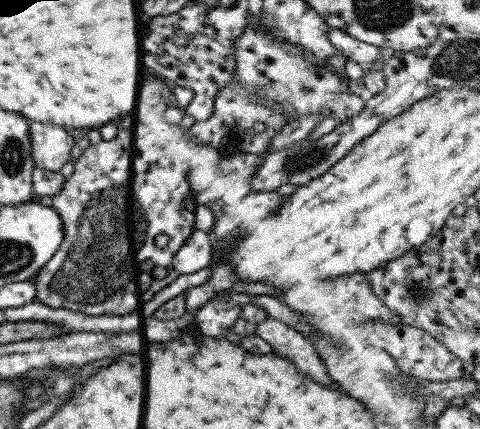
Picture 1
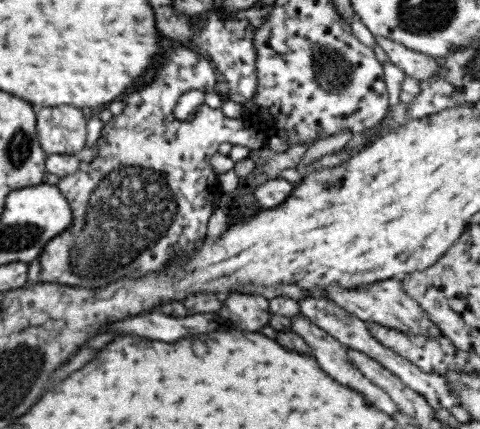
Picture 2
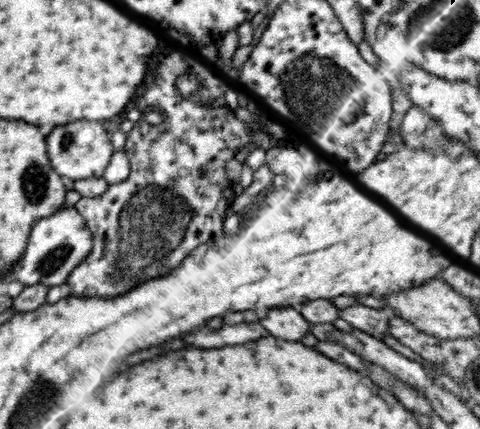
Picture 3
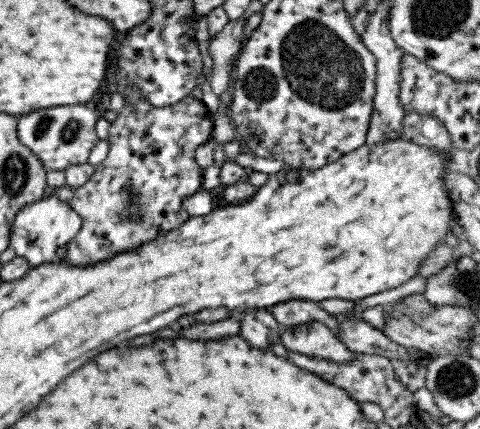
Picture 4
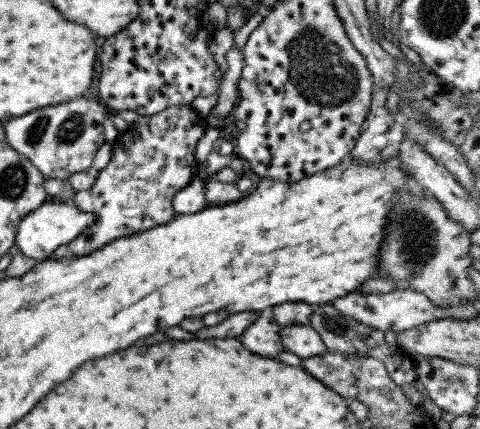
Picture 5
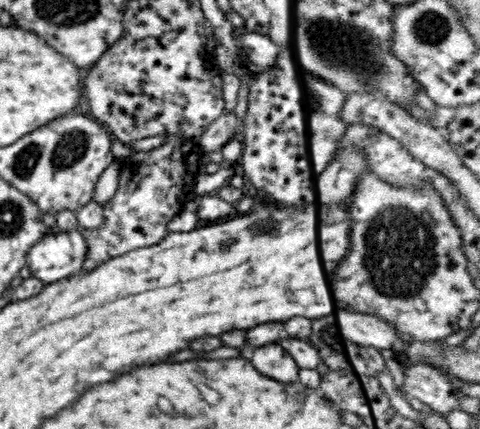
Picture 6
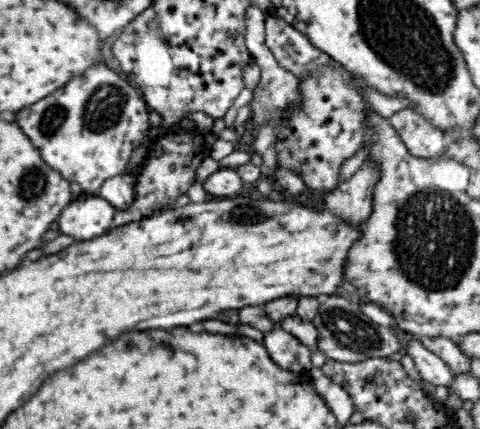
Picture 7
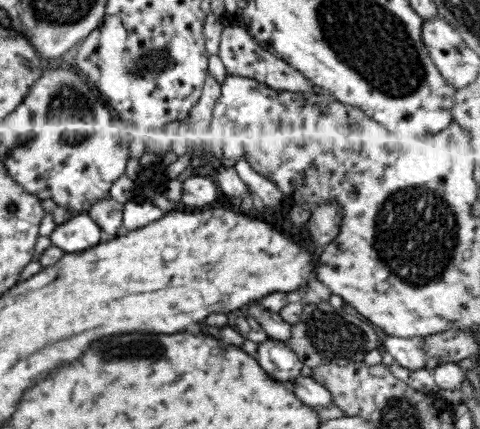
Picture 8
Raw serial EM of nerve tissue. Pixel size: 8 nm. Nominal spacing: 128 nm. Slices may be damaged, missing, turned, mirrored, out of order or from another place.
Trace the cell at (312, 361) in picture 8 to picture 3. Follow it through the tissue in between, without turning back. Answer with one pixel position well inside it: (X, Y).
(454, 357)

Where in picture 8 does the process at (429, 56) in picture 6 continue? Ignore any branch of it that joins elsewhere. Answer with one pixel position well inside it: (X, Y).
(460, 65)

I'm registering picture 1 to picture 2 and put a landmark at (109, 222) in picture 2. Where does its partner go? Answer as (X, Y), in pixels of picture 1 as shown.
(107, 241)

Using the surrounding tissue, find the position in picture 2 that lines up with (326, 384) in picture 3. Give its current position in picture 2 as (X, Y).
(289, 385)

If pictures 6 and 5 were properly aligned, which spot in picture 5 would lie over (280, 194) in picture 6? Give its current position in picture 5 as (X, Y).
(273, 178)

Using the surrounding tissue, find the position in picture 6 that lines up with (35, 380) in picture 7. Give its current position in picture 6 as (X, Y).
(26, 422)

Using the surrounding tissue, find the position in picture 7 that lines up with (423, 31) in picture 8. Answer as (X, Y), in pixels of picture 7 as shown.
(462, 36)

